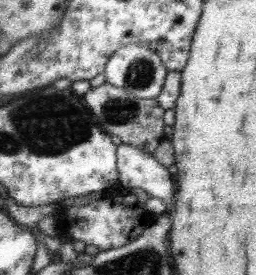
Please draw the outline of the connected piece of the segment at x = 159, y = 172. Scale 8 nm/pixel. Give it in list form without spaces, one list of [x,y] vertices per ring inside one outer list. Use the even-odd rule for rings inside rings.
[[[121,143],[116,147],[118,186],[126,191],[142,189],[148,198],[158,198],[167,207],[166,213],[174,210],[176,184],[167,169],[154,159],[152,154]]]

